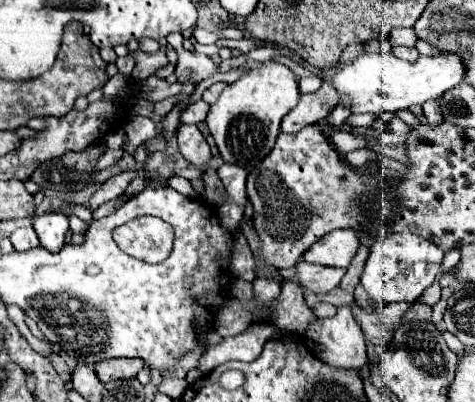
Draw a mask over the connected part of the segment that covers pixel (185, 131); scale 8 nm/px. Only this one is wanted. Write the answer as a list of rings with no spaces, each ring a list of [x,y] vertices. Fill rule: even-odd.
[[[179,125],[177,129],[177,141],[179,141],[179,153],[195,167],[201,167],[211,161],[211,151],[201,135],[201,131],[195,125]]]

